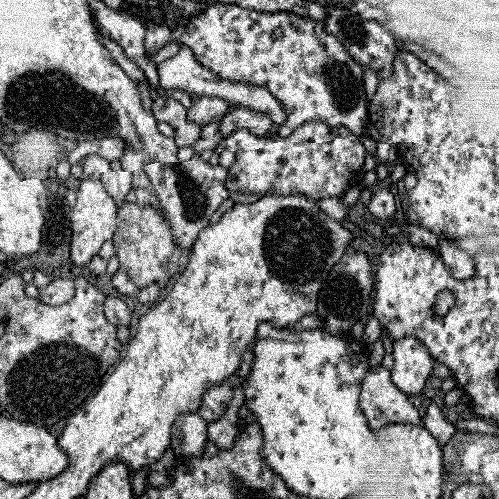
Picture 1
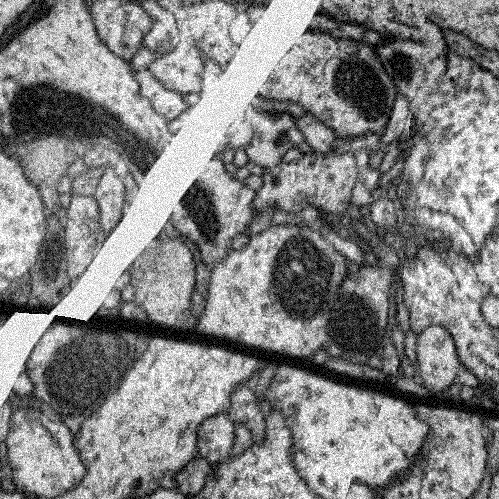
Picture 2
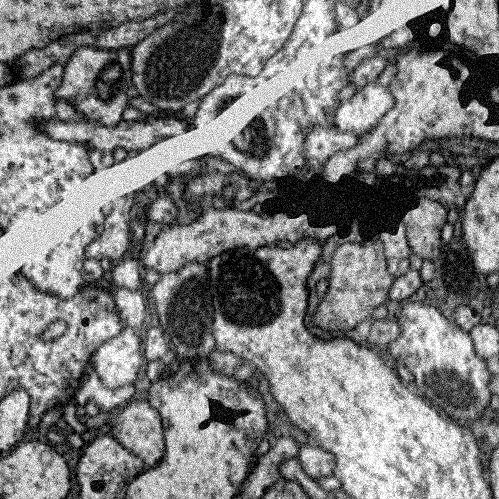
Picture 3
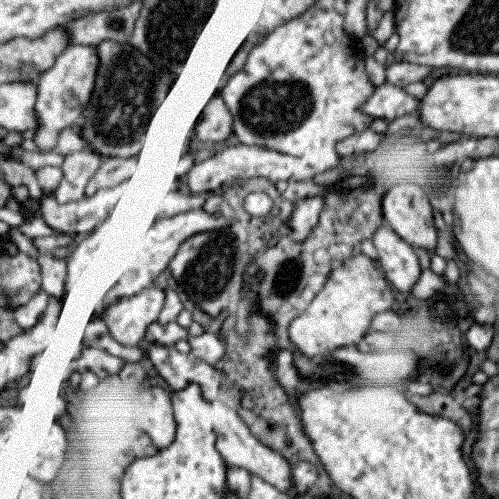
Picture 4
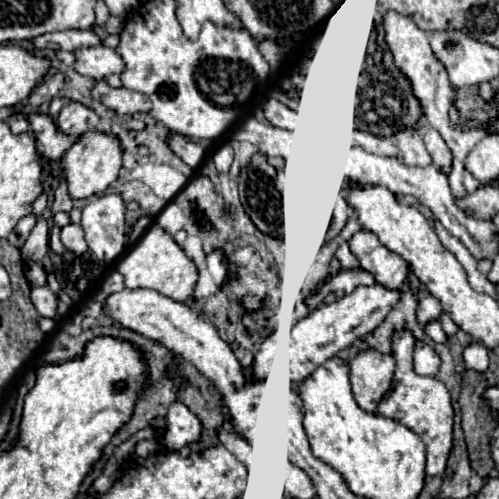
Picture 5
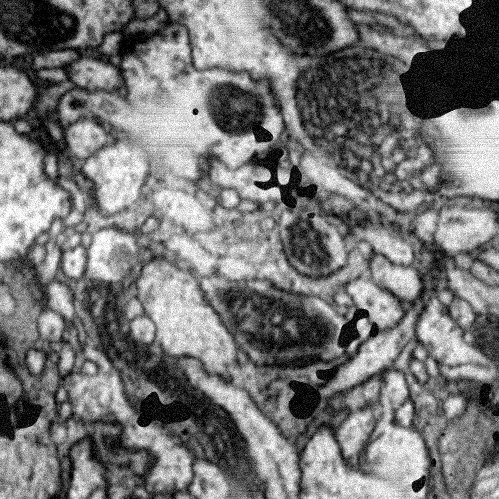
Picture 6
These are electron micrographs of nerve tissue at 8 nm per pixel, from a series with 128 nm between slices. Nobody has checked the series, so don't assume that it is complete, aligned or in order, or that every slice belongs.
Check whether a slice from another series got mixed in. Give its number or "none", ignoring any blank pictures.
none

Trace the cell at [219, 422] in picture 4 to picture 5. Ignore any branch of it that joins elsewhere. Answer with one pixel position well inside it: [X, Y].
[333, 327]

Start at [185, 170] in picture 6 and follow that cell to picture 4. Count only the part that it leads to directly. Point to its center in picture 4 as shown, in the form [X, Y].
[304, 218]

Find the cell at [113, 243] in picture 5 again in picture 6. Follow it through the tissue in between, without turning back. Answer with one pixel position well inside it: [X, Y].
[113, 254]

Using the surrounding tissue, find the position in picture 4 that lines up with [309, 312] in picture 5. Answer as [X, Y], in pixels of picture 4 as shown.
[204, 360]

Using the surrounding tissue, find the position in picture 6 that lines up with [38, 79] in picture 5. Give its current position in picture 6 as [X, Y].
[47, 95]

